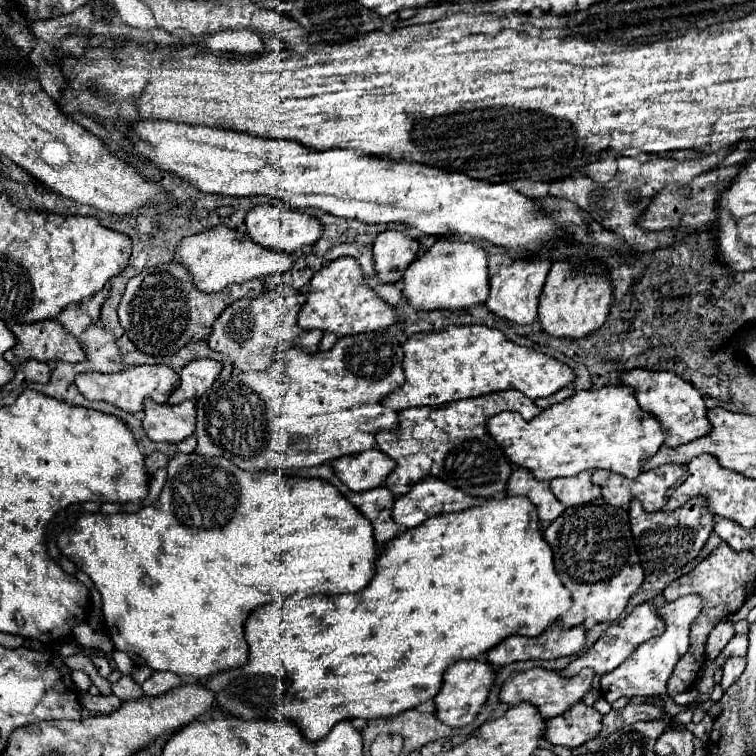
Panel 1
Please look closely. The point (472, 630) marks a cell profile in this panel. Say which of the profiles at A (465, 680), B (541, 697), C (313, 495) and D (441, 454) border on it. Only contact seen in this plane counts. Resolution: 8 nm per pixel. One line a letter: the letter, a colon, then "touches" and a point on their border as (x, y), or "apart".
A: touches (450, 665)
B: apart
C: touches (325, 594)
D: touches (490, 497)

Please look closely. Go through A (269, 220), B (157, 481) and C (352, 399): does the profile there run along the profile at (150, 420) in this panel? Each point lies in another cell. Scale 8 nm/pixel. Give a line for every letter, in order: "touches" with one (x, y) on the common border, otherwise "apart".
A: apart
B: apart
C: touches (196, 416)

